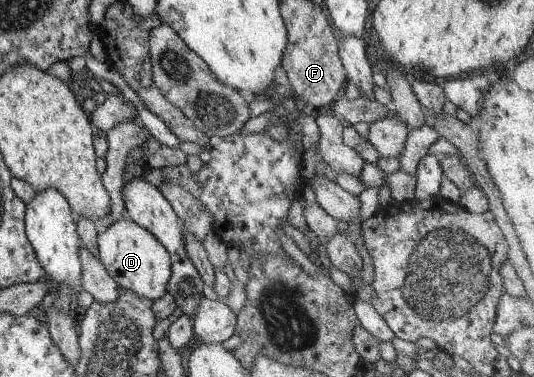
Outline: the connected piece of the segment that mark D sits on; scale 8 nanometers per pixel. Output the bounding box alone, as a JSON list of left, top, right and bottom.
[96,217,170,302]

